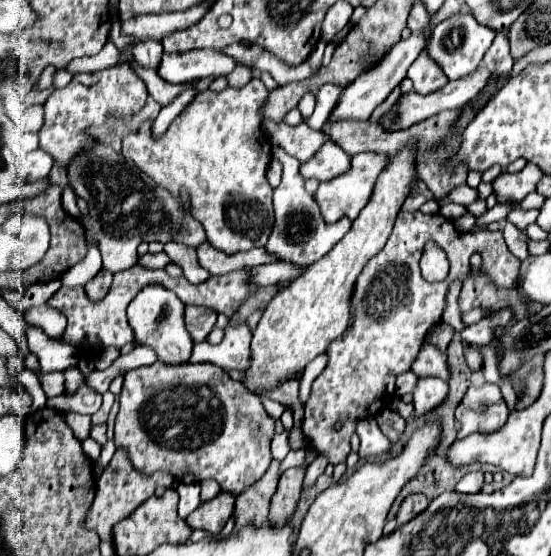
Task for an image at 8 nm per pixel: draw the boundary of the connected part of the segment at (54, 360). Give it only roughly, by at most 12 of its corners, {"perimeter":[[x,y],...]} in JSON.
{"perimeter":[[28,325],[30,351],[42,375],[76,365],[72,345],[52,341],[40,327]]}

